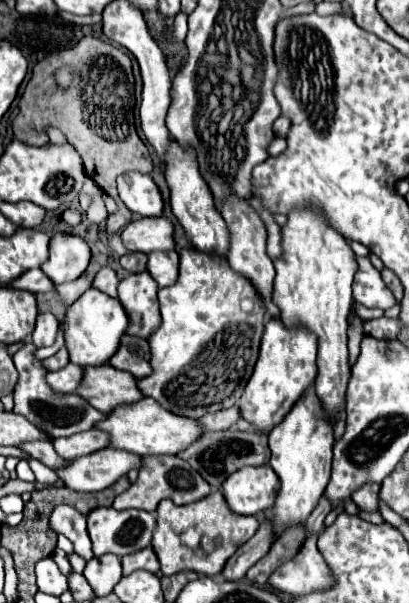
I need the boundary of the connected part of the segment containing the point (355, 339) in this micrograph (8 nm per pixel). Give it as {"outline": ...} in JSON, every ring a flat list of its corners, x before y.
{"outline":[[356,317,352,321,352,327,348,329,348,357,350,357,350,365,354,365,354,361,358,359,362,335,364,335,364,331,362,331,362,319]]}

